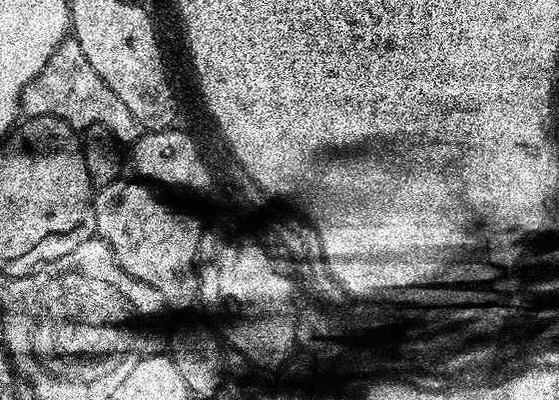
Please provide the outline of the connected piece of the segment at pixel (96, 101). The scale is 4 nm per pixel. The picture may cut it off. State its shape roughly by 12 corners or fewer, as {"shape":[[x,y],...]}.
{"shape":[[69,36],[21,94],[21,114],[105,126],[138,142],[139,120]]}

